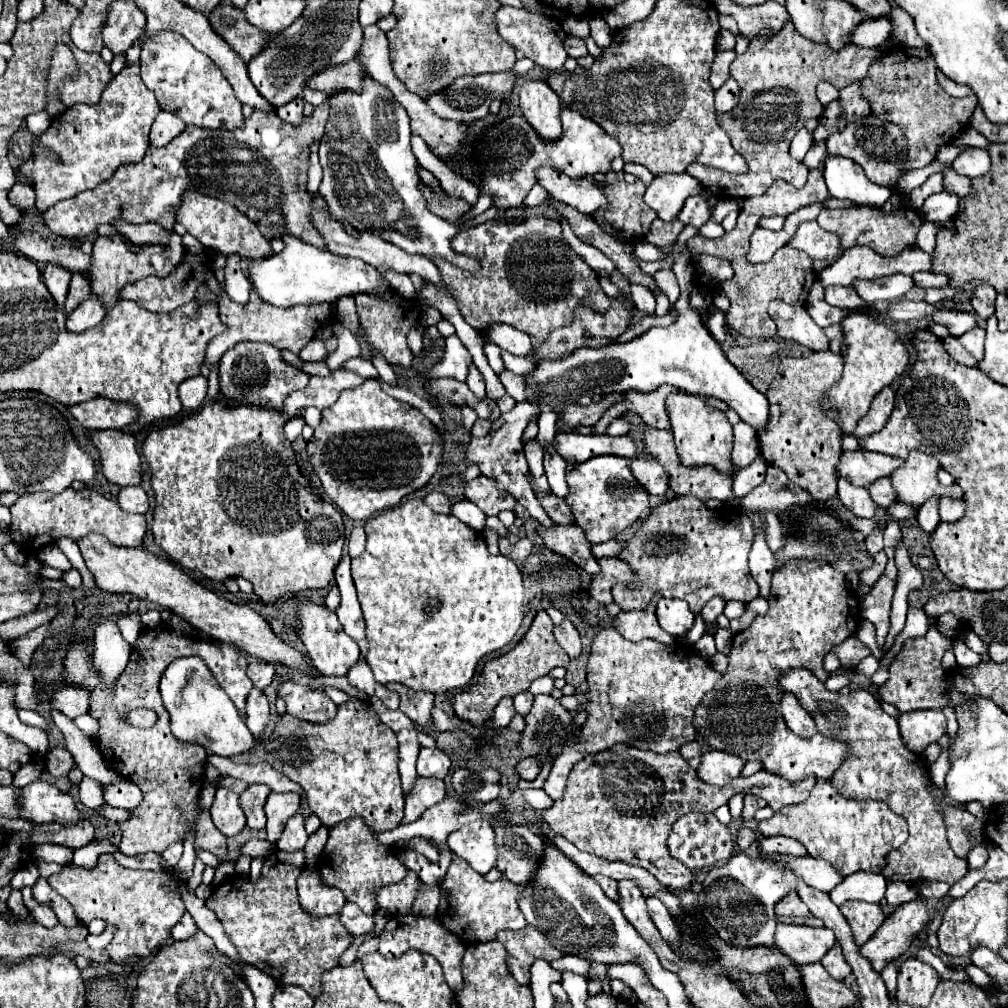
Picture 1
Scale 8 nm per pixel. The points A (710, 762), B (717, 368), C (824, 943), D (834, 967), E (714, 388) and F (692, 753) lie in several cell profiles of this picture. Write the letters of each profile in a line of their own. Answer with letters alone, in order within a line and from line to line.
A
B E
C
D
F

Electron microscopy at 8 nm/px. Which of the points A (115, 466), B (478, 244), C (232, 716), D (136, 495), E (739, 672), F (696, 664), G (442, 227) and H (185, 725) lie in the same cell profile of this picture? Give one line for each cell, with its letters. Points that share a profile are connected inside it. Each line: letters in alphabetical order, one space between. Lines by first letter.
A
B
C H
D
E
F
G

